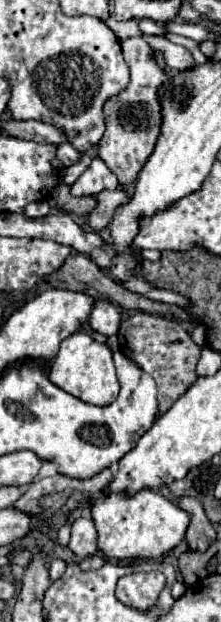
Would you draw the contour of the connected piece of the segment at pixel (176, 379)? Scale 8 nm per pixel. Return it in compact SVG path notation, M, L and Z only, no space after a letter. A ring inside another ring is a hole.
M137 312L135 316L127 318L119 328L121 342L120 351L139 366L147 374L153 376L159 388L159 412L157 416L163 416L175 400L197 380L195 366L201 358L201 348L189 338L187 330L178 320L169 320L163 316L153 316L147 312Z

